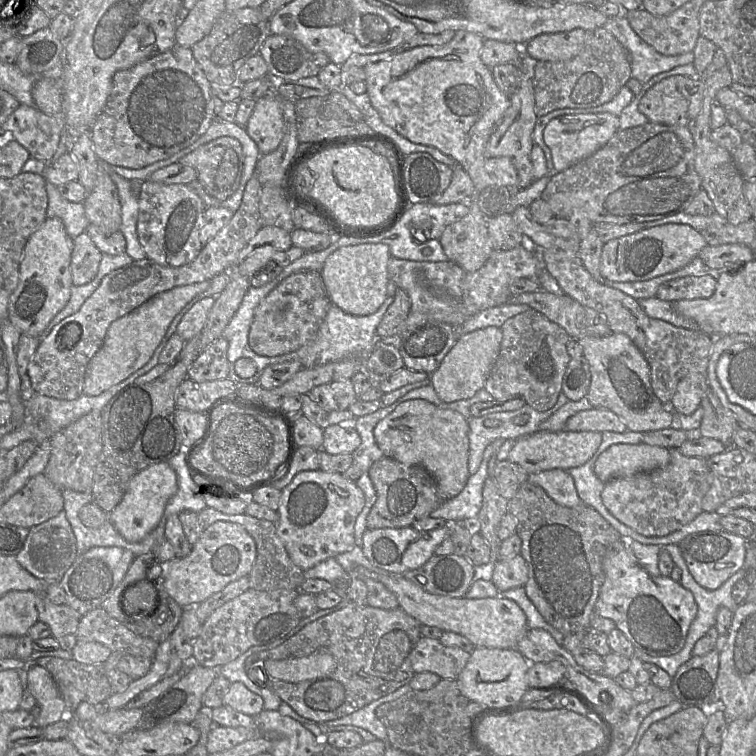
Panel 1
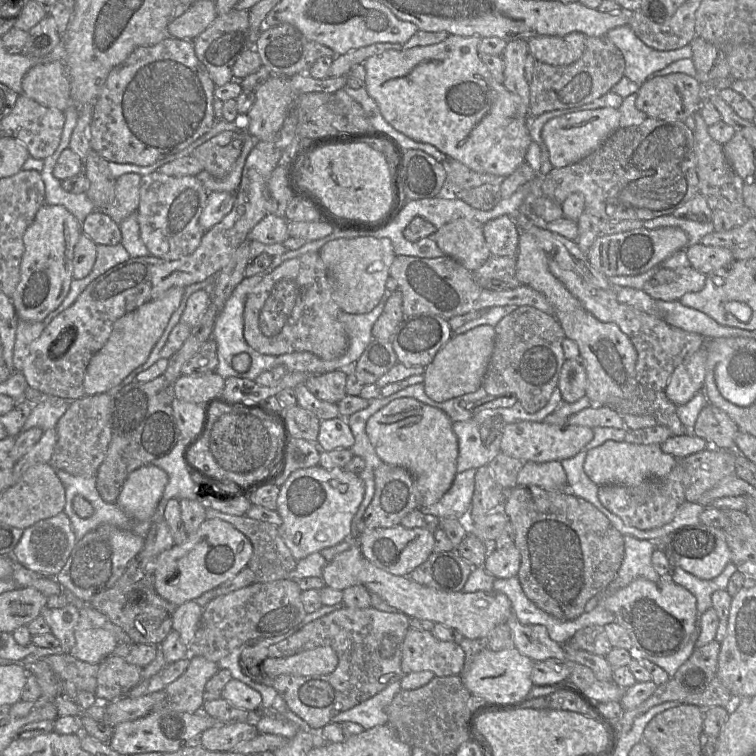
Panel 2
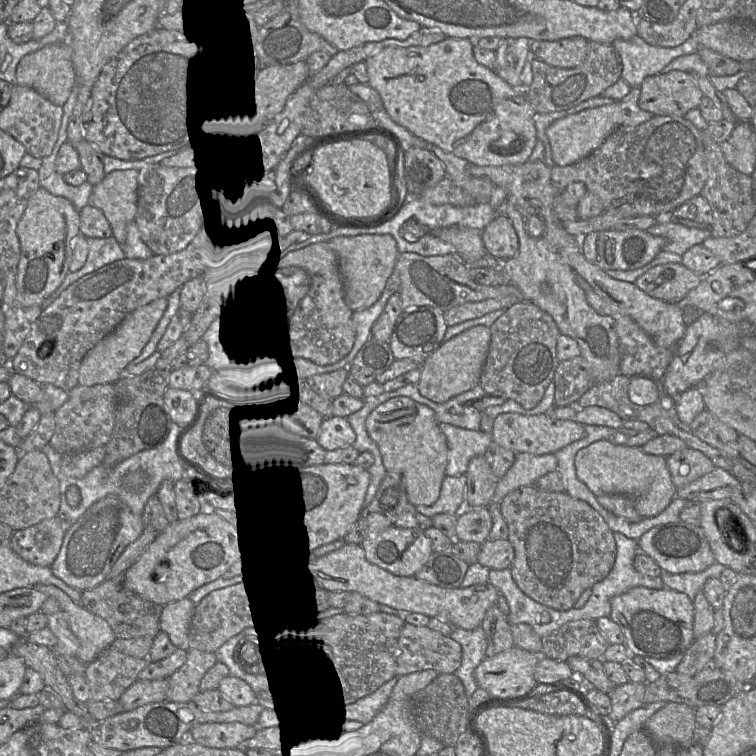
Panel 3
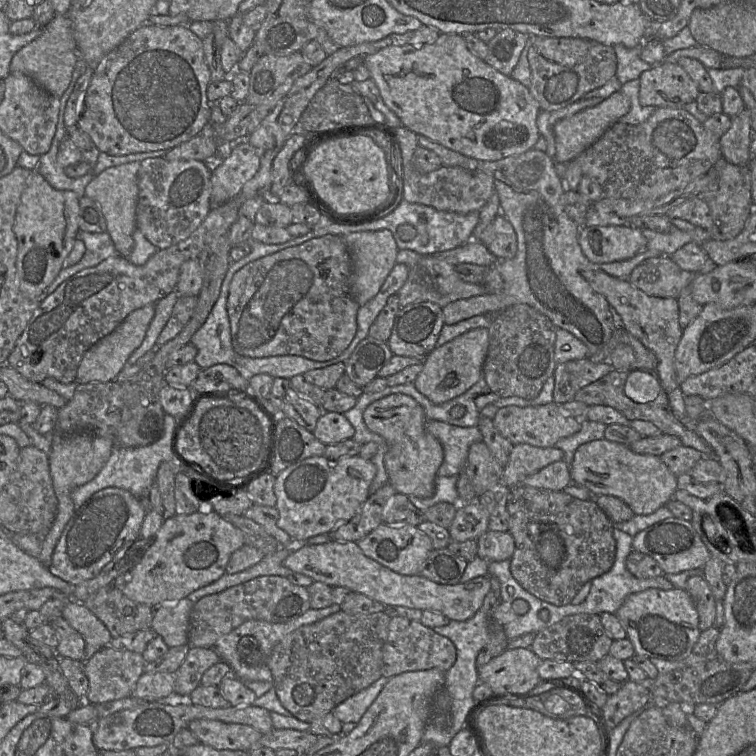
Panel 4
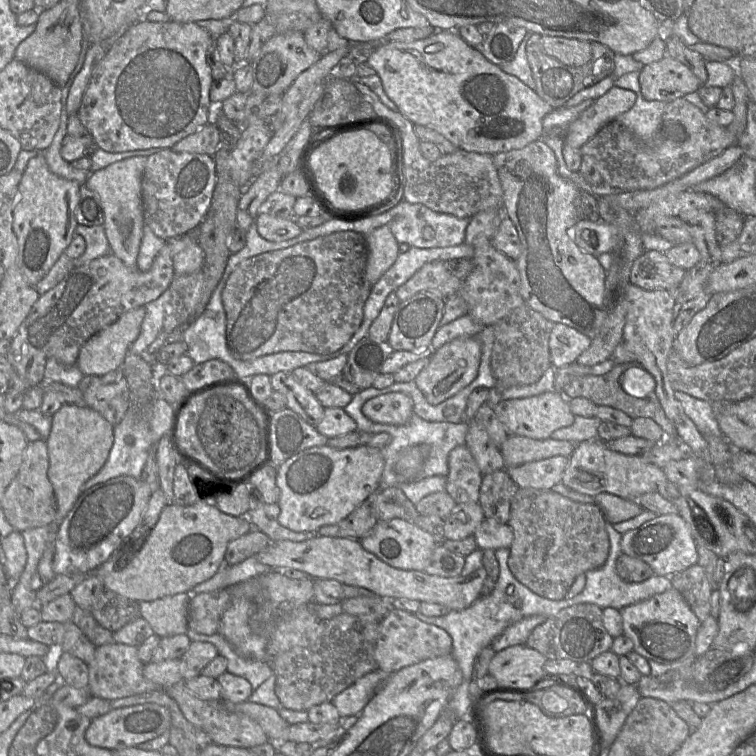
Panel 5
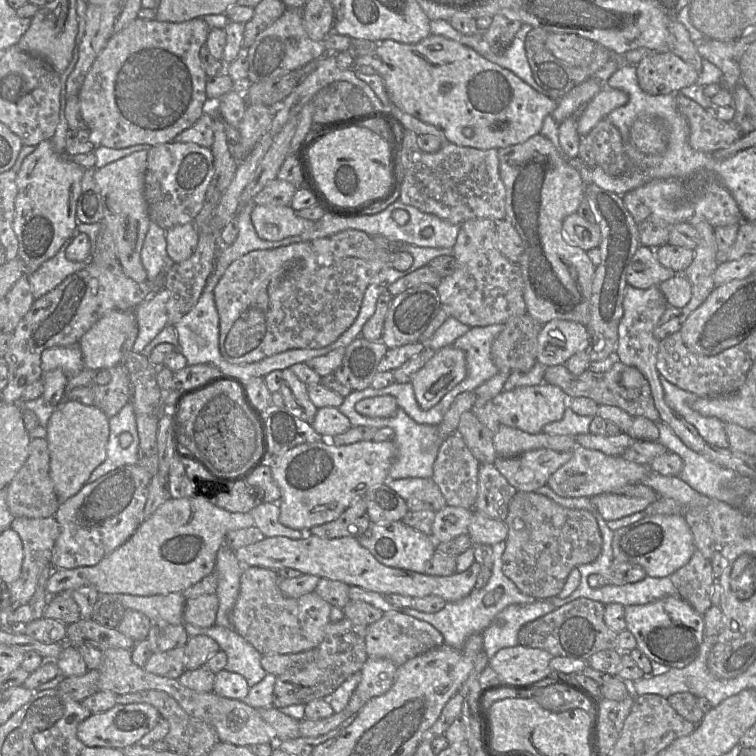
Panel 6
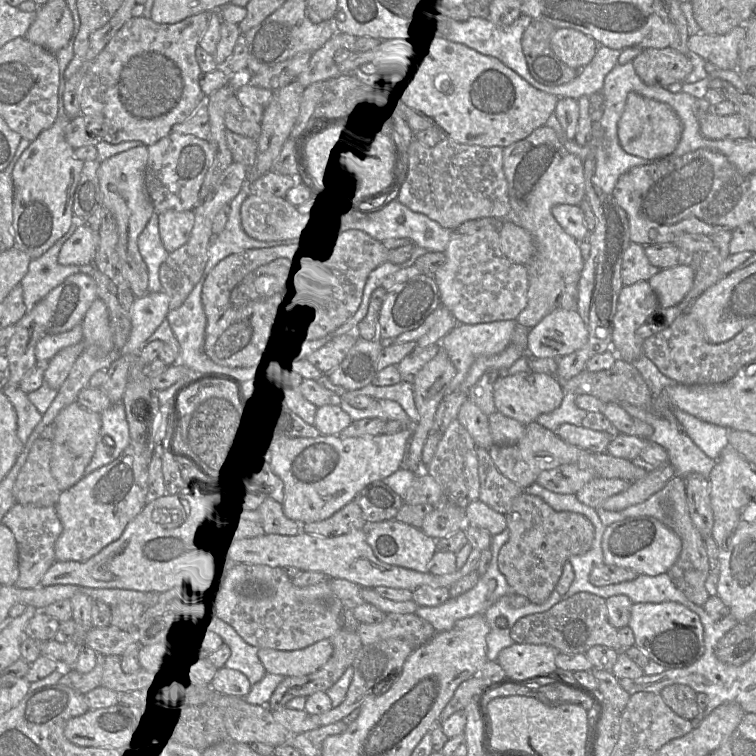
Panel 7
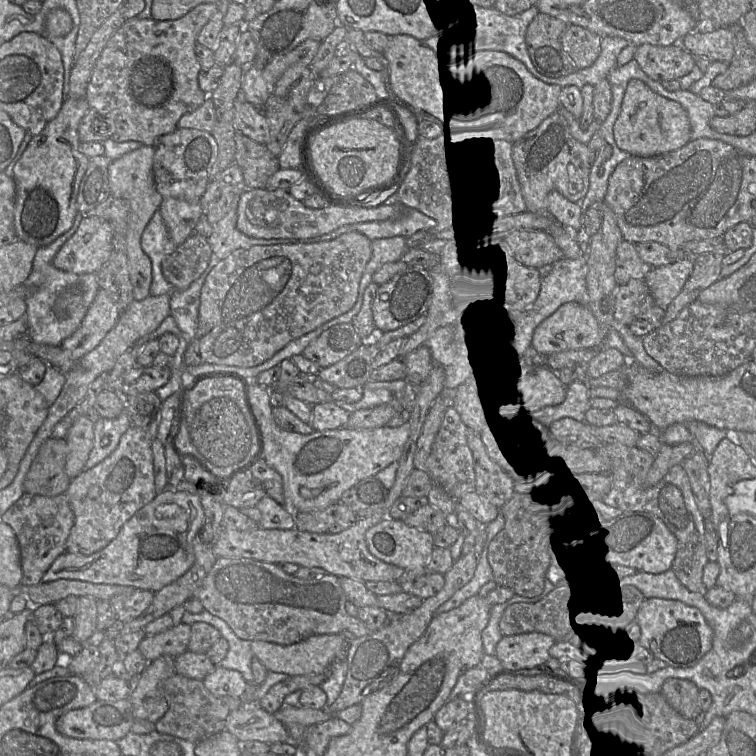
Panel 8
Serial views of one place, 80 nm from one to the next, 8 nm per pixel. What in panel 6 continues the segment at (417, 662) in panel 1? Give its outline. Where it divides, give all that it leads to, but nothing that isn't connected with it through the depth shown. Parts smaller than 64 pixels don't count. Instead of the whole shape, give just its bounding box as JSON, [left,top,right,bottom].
[367,611,444,667]

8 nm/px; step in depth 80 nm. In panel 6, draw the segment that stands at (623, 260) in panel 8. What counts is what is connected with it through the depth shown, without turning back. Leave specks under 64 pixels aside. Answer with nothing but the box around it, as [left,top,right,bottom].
[626,245,675,289]

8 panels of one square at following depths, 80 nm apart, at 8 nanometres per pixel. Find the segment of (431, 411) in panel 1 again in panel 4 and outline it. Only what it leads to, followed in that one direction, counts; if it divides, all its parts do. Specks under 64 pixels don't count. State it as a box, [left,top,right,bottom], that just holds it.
[363,394,444,497]

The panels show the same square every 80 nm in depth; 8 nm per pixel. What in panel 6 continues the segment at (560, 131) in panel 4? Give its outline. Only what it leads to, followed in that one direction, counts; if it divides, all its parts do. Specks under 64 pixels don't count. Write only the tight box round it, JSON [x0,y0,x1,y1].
[577,86,629,137]

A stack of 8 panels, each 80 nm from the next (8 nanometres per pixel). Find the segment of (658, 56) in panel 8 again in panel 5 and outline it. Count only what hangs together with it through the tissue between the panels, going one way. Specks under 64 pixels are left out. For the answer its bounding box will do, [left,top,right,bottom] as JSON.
[639,55,701,103]

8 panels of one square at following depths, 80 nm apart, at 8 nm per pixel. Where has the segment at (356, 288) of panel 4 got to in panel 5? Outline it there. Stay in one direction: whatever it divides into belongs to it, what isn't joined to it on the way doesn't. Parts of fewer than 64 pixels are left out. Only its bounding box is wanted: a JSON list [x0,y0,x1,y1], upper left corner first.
[364,226,399,286]

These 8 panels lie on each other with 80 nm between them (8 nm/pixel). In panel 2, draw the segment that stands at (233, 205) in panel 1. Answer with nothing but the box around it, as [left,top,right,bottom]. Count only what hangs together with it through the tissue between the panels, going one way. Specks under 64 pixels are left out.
[191,131,243,179]

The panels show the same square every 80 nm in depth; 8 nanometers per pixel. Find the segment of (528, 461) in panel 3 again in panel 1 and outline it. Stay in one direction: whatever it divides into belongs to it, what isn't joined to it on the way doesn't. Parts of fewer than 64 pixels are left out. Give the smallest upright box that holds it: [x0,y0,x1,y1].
[527,468,583,507]

